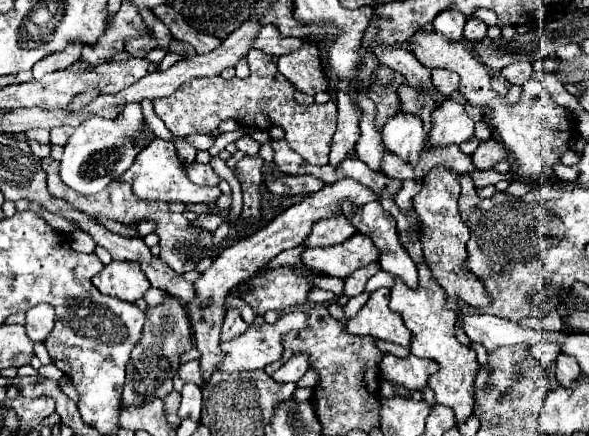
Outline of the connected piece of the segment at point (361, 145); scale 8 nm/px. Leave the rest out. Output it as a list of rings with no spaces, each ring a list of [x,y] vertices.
[[[352,92],[352,98],[356,100],[356,104],[362,110],[362,120],[360,120],[360,130],[362,136],[356,142],[356,154],[362,162],[366,162],[372,170],[380,170],[380,162],[382,162],[382,154],[384,154],[384,146],[382,146],[382,138],[380,132],[374,126],[374,102],[368,98],[368,92]]]

